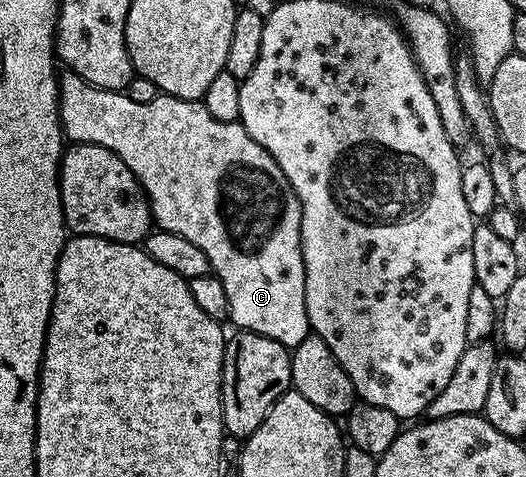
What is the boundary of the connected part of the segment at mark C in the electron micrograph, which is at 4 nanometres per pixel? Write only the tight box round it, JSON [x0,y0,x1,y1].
[57,69,311,349]

